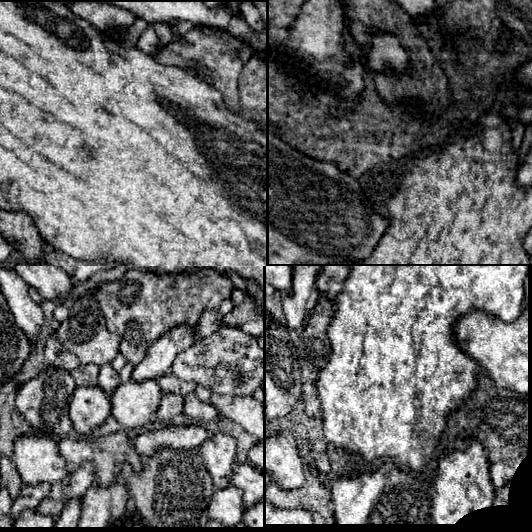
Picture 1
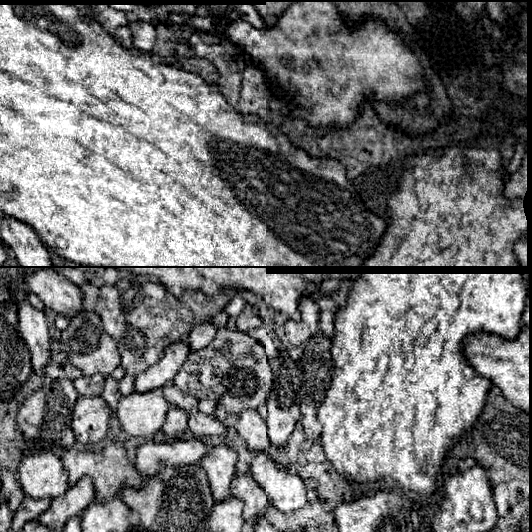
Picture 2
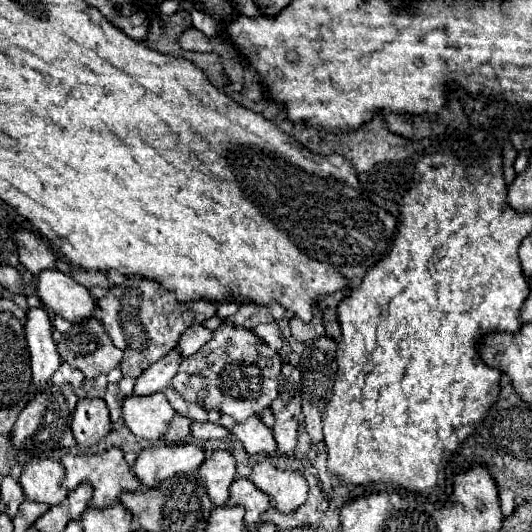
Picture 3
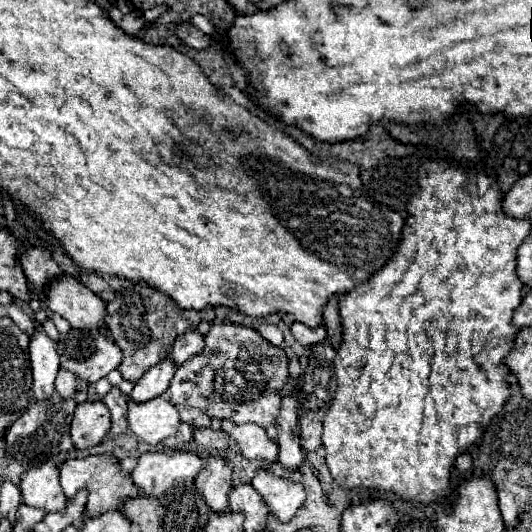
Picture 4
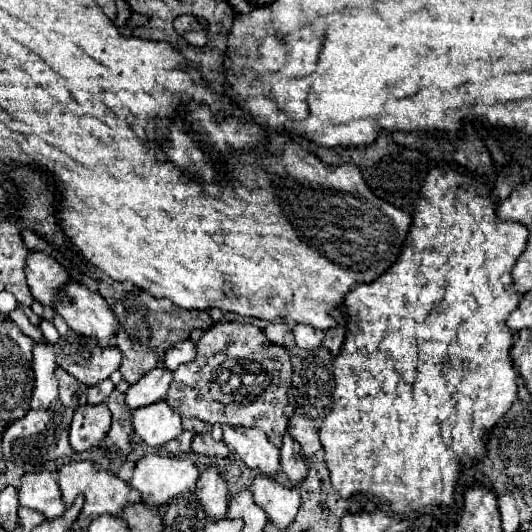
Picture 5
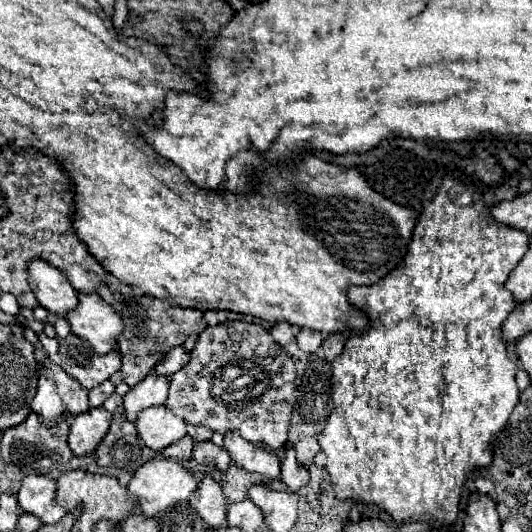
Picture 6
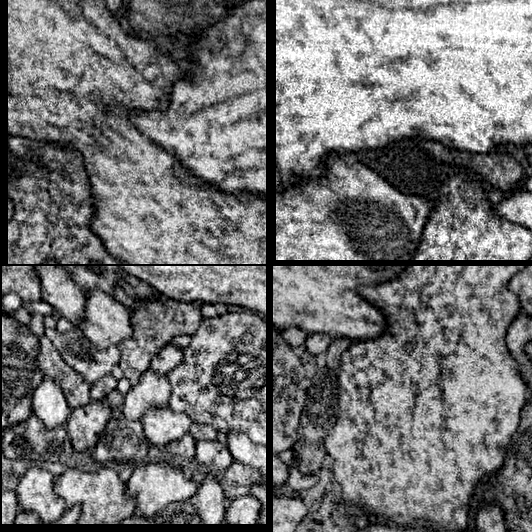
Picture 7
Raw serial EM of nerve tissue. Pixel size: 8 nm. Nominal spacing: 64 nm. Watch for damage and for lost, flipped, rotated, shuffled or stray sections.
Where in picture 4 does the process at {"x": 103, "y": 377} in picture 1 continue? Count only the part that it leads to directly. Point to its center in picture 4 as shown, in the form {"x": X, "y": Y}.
{"x": 116, "y": 400}

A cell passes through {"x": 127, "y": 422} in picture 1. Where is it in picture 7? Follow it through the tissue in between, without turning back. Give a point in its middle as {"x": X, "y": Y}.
{"x": 161, "y": 427}

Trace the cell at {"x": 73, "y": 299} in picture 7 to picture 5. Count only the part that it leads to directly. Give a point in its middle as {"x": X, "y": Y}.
{"x": 47, "y": 278}

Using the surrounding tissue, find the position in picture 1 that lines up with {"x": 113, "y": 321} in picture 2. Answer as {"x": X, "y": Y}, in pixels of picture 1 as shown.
{"x": 110, "y": 315}

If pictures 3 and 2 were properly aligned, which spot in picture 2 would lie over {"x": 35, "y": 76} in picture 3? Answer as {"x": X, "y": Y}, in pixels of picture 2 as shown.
{"x": 35, "y": 80}

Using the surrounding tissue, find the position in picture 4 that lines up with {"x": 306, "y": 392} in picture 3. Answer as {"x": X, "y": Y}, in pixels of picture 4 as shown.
{"x": 306, "y": 392}

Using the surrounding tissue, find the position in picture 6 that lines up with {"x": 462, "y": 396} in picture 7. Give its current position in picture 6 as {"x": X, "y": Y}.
{"x": 455, "y": 397}

